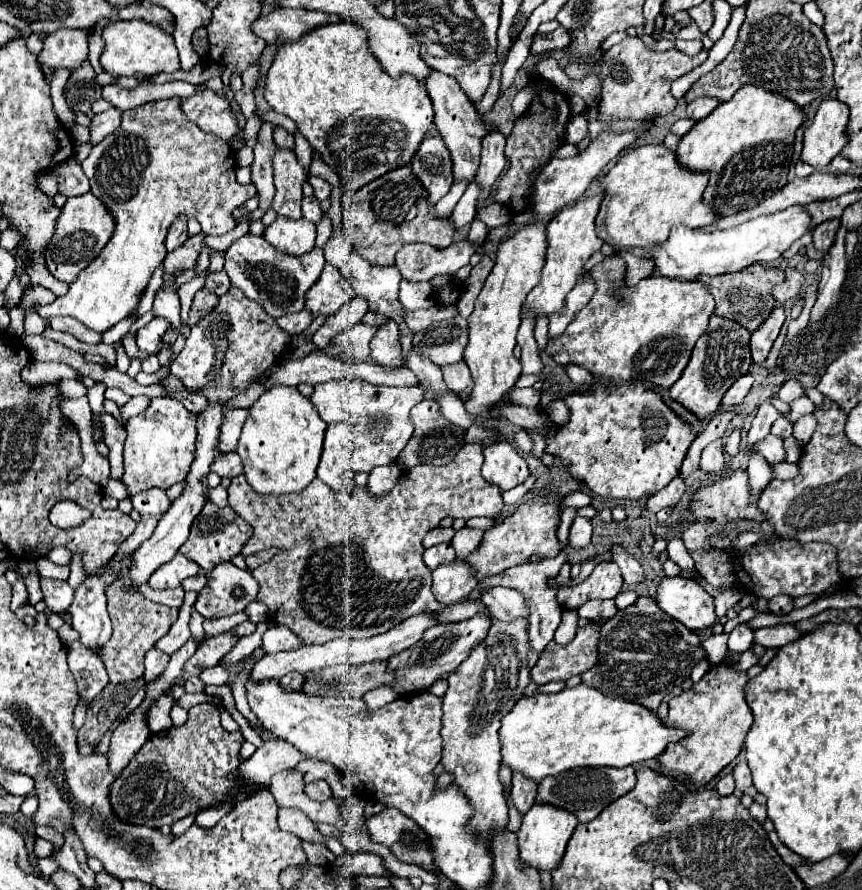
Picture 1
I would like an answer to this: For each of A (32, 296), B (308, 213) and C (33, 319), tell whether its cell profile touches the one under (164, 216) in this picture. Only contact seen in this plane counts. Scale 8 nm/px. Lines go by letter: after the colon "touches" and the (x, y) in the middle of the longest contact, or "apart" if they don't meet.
A: touches (48, 303)
B: apart
C: touches (39, 314)

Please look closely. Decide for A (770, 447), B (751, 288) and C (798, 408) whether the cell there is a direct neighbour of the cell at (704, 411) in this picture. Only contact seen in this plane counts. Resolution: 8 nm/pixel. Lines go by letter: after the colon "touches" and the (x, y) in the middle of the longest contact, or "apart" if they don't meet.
A: apart
B: touches (733, 320)
C: apart

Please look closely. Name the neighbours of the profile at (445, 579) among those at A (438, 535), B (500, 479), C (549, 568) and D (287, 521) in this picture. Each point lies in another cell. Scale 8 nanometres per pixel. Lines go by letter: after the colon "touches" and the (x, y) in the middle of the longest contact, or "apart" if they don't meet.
A: apart
B: apart
C: touches (471, 590)
D: touches (432, 592)

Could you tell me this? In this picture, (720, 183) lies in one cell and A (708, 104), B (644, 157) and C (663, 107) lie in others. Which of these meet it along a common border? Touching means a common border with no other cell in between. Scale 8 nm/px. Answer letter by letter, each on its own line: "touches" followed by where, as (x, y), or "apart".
A: touches (710, 112)
B: touches (705, 187)
C: apart

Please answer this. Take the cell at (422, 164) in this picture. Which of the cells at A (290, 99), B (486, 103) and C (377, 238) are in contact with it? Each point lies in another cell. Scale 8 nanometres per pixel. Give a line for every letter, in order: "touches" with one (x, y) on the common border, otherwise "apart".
A: touches (416, 150)
B: apart
C: touches (422, 185)

